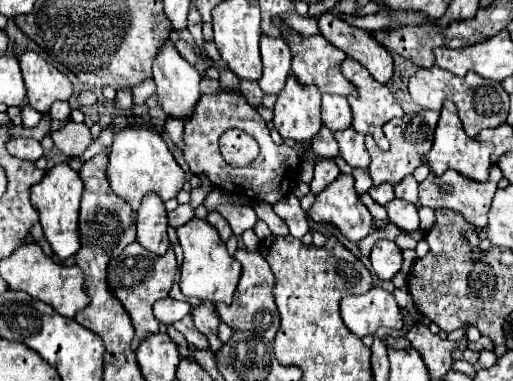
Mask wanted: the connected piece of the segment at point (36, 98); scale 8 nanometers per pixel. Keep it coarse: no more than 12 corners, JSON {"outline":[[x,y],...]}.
{"outline":[[37,53],[19,63],[27,103],[47,113],[67,101],[73,85]]}

